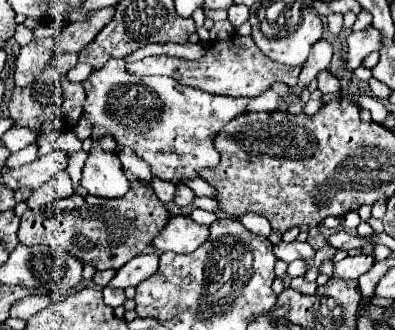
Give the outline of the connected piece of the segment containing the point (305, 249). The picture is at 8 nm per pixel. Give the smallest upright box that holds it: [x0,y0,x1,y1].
[274,241,316,269]

